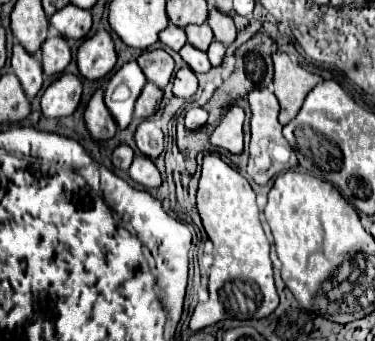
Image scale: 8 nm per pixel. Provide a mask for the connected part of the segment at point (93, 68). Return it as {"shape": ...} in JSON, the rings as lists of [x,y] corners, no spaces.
{"shape":[[[107,30],[95,32],[91,38],[87,38],[77,52],[77,66],[79,74],[89,80],[97,80],[113,70],[117,62],[115,44]]]}

